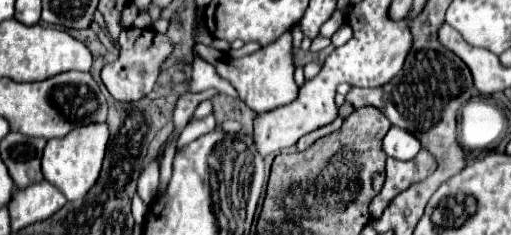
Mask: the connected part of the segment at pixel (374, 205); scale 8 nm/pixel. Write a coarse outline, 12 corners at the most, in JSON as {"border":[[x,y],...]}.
{"border":[[428,150],[412,160],[386,160],[386,182],[370,202],[370,214],[384,208],[408,186],[436,170]]}

